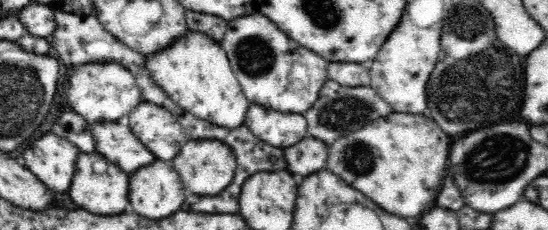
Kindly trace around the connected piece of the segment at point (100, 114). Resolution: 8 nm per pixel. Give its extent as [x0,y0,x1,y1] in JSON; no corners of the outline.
[65,62,143,124]

